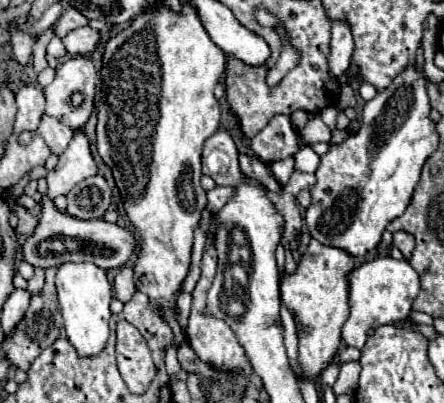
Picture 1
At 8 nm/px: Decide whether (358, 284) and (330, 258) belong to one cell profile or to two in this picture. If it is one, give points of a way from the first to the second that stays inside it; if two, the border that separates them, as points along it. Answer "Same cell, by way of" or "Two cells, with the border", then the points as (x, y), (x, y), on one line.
Two cells, with the border (342, 340), (341, 329), (349, 318), (350, 313), (348, 274), (357, 265), (370, 261), (377, 256)

